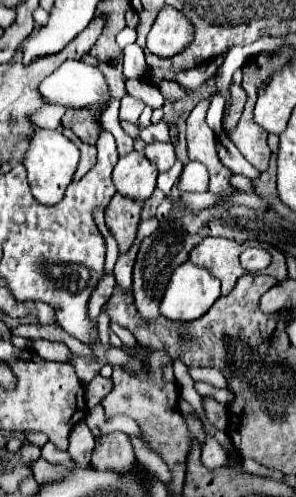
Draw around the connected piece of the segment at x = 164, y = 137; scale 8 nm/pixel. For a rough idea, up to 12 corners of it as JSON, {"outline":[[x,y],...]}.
{"outline":[[165,121],[151,123],[139,135],[145,143],[169,141]]}

